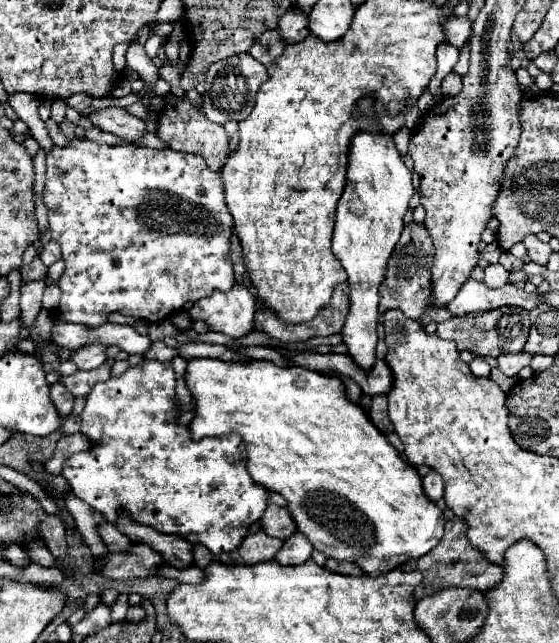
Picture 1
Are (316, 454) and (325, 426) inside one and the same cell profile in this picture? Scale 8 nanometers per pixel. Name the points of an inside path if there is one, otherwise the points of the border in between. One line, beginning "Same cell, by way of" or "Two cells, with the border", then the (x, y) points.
Same cell, by way of (318, 439)

